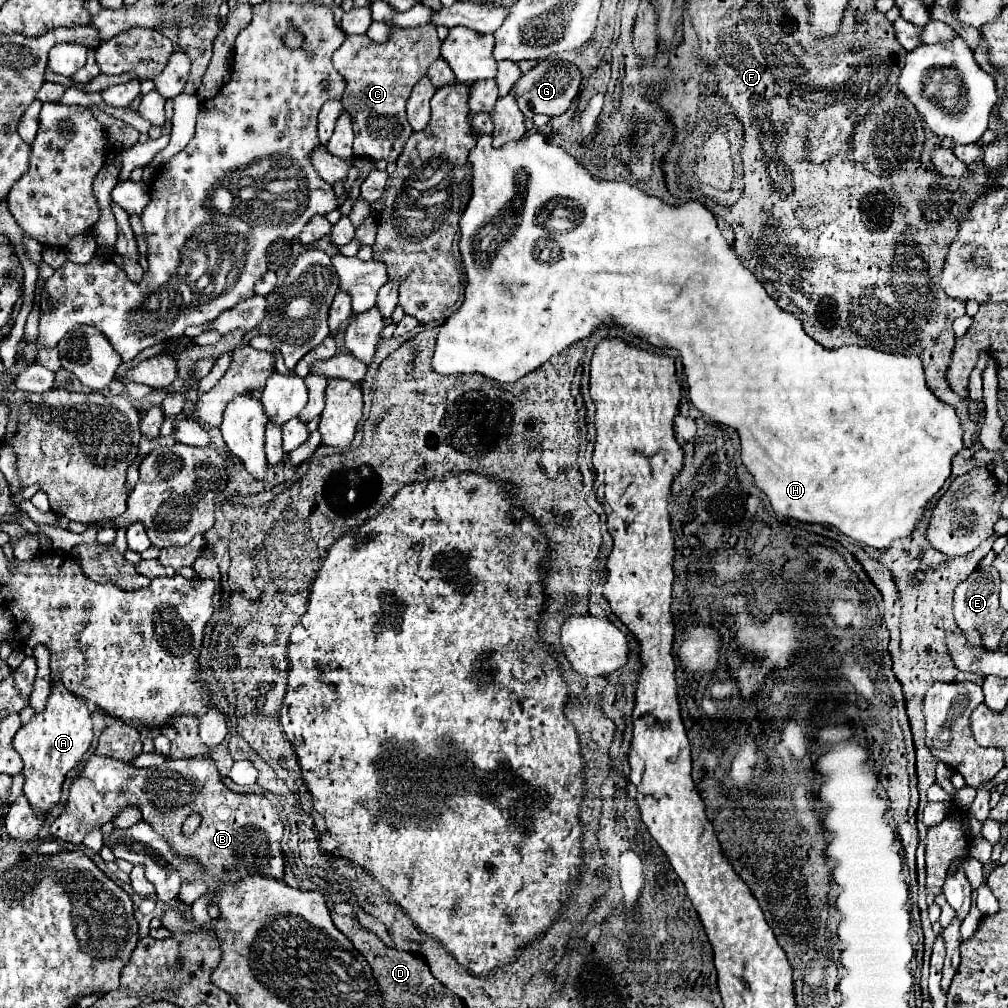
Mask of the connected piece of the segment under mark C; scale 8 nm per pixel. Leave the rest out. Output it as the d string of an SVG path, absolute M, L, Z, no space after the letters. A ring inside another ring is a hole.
M435 24L421 28L395 28L385 44L375 44L367 36L347 36L345 44L333 54L333 66L347 82L341 104L353 122L355 158L367 156L385 162L395 162L399 158L413 132L405 114L407 98L413 86L427 74L427 68L441 56L439 50L441 40Z

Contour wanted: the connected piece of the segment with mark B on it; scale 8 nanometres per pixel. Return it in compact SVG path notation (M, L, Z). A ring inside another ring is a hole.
M91 756L85 770L81 772L81 776L73 780L65 812L53 822L51 834L65 842L81 844L83 838L93 828L111 822L115 818L115 814L119 814L119 810L123 810L127 806L137 806L141 810L143 820L157 834L167 838L169 844L175 848L175 852L179 852L181 856L195 856L195 860L199 860L207 868L207 880L201 880L199 884L183 884L183 888L179 892L179 900L183 904L193 904L197 898L217 892L221 886L227 884L227 880L229 880L227 874L231 874L231 872L235 876L239 876L239 878L231 878L231 880L241 880L247 874L263 874L263 876L279 880L285 870L285 862L283 862L283 854L281 854L281 838L283 838L285 826L283 826L283 820L281 820L277 808L265 796L237 794L237 792L229 790L221 782L215 762L211 758L199 758L199 756L183 758L183 760L169 758L157 768L135 768L133 764L125 764L121 760ZM191 812L199 812L203 820L201 820L201 826L197 828L197 832L187 838L181 834L181 826ZM251 832L255 832L255 848L251 848Z

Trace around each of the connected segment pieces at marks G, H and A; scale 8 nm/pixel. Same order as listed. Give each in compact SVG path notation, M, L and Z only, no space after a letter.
M543 60L513 84L515 88L513 92L519 110L523 112L525 118L533 118L533 114L547 114L549 118L555 118L569 110L573 98L579 92L579 84L581 84L581 72L577 66L561 60Z
M477 134L477 146L469 152L473 164L473 194L461 216L461 258L467 272L467 288L463 306L441 326L433 370L439 374L483 374L501 384L511 384L521 376L537 370L551 356L565 354L565 350L583 338L589 338L599 326L619 326L627 334L633 334L657 348L679 350L689 380L689 400L697 410L711 420L731 426L741 438L741 460L751 472L755 486L765 492L773 510L783 516L797 518L809 524L829 524L841 530L845 536L859 540L873 548L887 548L897 538L907 538L923 520L933 496L941 490L951 474L951 460L963 448L961 422L955 410L935 398L925 384L925 374L919 356L887 354L861 346L823 348L801 328L801 322L783 312L775 300L765 292L757 278L741 264L735 250L727 244L717 228L715 216L699 202L685 202L679 208L641 192L631 182L607 182L595 180L573 156L561 146L549 144L543 134L527 134L523 140L505 144L503 148L491 146L491 136Z
M53 684L45 712L35 714L33 720L21 726L21 730L15 734L13 746L25 762L23 794L29 800L35 816L49 814L59 804L61 786L67 772L79 766L79 762L83 760L85 752L91 746L93 740L91 728L93 724L91 724L91 712L87 704L71 696L67 690L63 690L61 684Z

